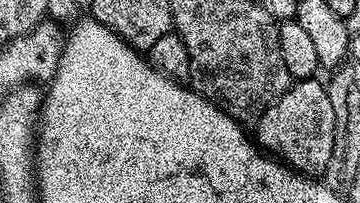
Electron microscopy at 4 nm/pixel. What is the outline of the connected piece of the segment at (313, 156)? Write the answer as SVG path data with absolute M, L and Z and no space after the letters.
M319 79L297 80L284 91L273 104L260 113L255 121L254 140L265 153L271 154L275 159L285 163L294 172L301 174L323 173L332 163L332 143L336 137L336 121L338 109L332 105L328 97L327 87L319 84Z

